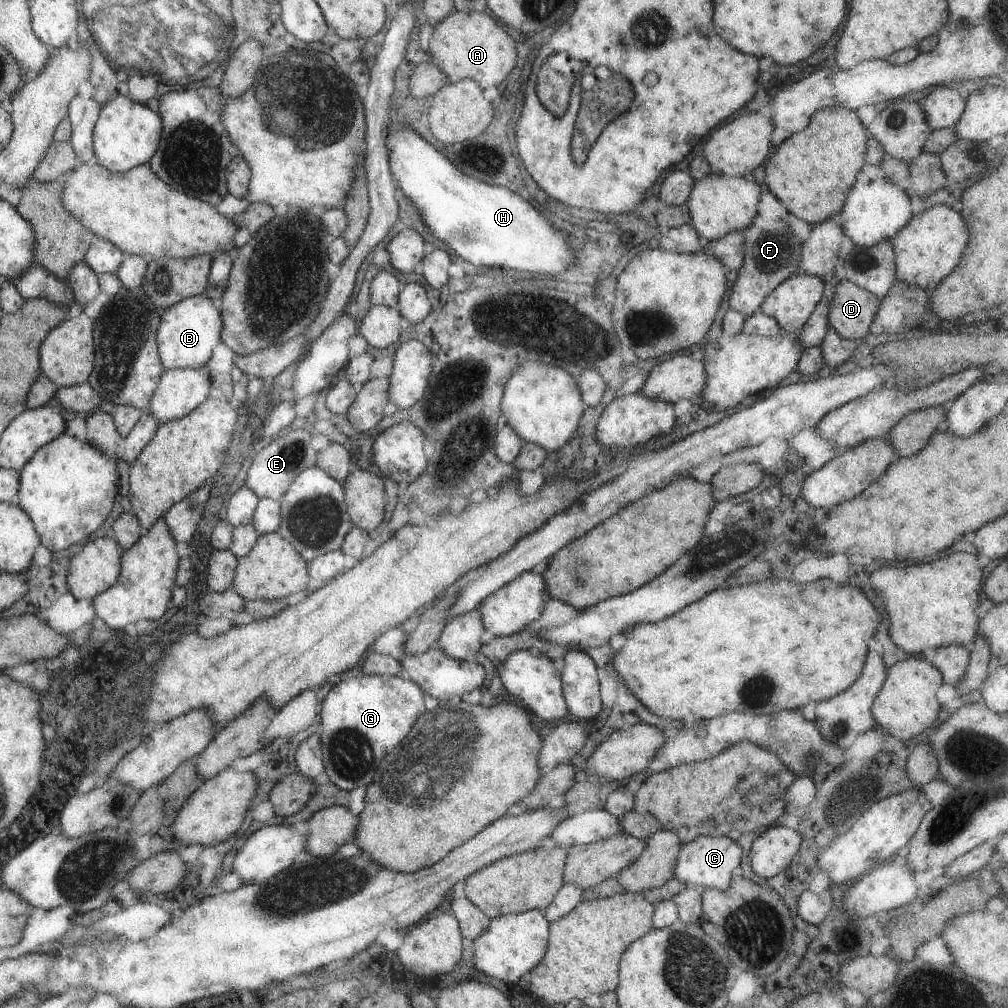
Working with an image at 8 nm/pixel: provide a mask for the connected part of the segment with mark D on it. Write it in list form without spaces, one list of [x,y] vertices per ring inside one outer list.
[[[843,279],[831,292],[827,324],[841,338],[860,341],[868,333],[869,324],[877,312],[880,298]]]

